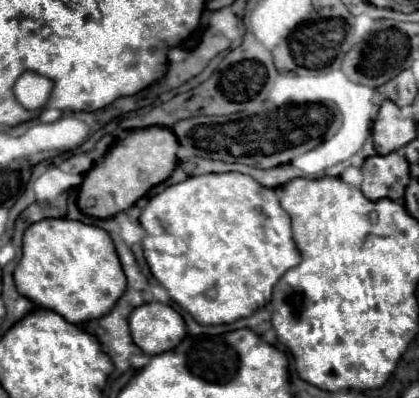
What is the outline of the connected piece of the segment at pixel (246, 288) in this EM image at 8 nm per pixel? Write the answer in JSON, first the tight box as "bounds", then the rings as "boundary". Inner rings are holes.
{"bounds":[138,172,301,324],"boundary":[[[224,172],[191,176],[185,182],[167,186],[148,202],[139,218],[149,236],[145,242],[138,241],[145,260],[151,274],[167,288],[171,300],[187,310],[199,324],[231,324],[251,316],[271,300],[271,290],[277,280],[301,262],[291,234],[291,218],[281,208],[275,190],[261,186],[247,174]]]}

